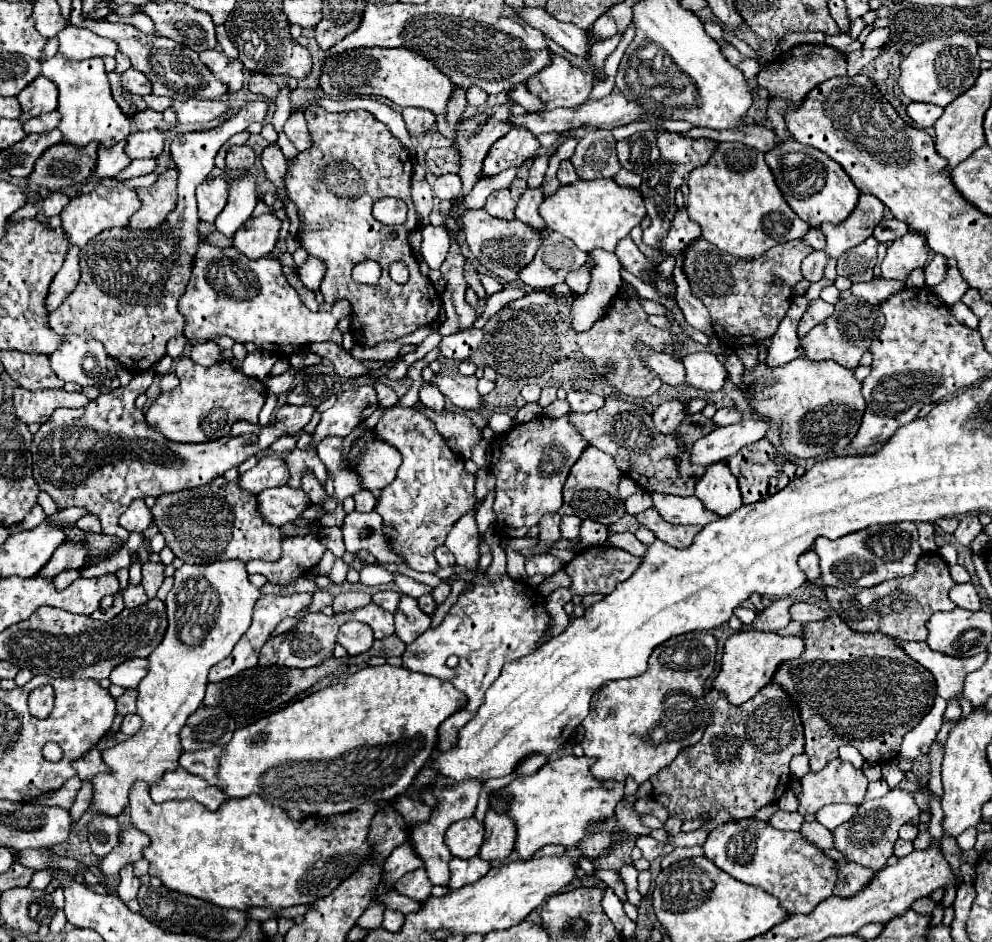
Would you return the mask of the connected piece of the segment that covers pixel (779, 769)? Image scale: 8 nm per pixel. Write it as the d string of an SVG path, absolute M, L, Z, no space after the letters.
M775 682L767 684L765 688L761 688L761 692L757 692L757 696L739 706L729 704L725 692L717 692L715 688L705 694L705 700L713 710L713 722L707 726L701 742L681 750L673 764L665 766L661 772L657 772L657 776L649 778L653 784L653 798L667 806L669 814L681 814L685 816L685 820L693 820L699 814L709 814L711 818L715 818L719 810L729 810L735 820L751 818L765 804L777 802L777 798L789 788L789 760L797 754L803 754L805 742L799 708Z

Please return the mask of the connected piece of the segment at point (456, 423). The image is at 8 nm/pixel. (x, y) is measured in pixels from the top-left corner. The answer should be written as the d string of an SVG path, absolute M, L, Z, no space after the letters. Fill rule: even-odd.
M415 404L421 408L421 412L425 412L435 424L437 430L441 432L443 438L447 438L449 448L453 448L453 452L457 452L463 460L471 458L471 448L481 440L481 430L473 426L473 422L463 414L463 412L433 412L429 408L425 408L423 404Z

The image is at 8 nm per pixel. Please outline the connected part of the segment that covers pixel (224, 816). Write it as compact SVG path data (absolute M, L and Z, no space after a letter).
M133 784L133 792L129 792L129 808L131 808L133 826L141 828L151 838L151 846L143 850L143 856L149 860L149 874L151 876L157 876L167 888L177 890L181 894L197 896L197 898L207 900L211 904L217 904L221 908L237 908L237 910L243 910L243 912L249 910L249 908L255 908L255 906L267 906L271 910L281 910L281 908L289 908L289 906L297 906L297 904L313 904L315 900L329 896L329 892L333 892L343 880L347 880L353 872L357 872L365 860L373 858L375 850L373 850L373 844L369 842L369 824L379 810L377 802L369 802L369 804L361 804L361 808L355 808L355 810L345 812L345 814L335 814L335 816L325 816L325 818L323 816L307 816L307 818L295 822L287 816L285 810L271 806L269 802L261 800L255 794L245 796L245 798L229 800L217 812L207 810L203 804L197 804L195 800L171 800L171 802L155 804L149 796L149 784Z

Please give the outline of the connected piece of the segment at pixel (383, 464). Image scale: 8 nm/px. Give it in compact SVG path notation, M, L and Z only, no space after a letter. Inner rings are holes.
M355 440L349 460L353 460L353 468L361 472L361 488L379 492L395 480L401 454L385 442L365 444L365 440Z

